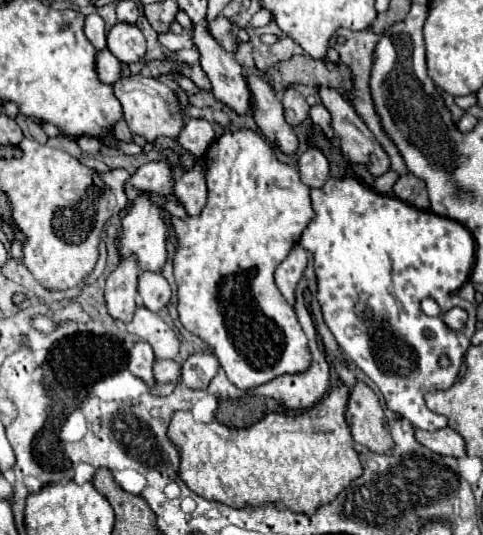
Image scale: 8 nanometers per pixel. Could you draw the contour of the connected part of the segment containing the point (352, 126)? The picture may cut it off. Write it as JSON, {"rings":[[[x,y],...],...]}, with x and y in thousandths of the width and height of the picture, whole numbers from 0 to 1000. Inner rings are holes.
{"rings":[[[660,164],[660,179],[669,187],[669,198],[685,209],[689,217],[689,239],[698,247],[698,258],[702,258],[702,273],[706,273],[706,284],[710,292],[731,303],[731,307],[752,307],[760,310],[760,318],[781,333],[781,329],[793,329],[801,318],[805,318],[805,295],[801,288],[793,284],[793,277],[785,273],[785,265],[776,262],[776,254],[764,247],[764,239],[756,236],[756,228],[739,217],[739,209],[731,206],[731,198],[706,179],[706,172],[698,172],[694,164]]]}

